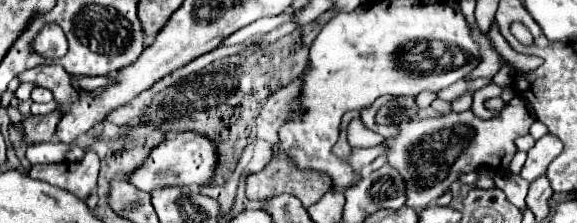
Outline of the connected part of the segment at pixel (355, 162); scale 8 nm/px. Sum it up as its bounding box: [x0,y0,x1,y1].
[348,144,386,172]

